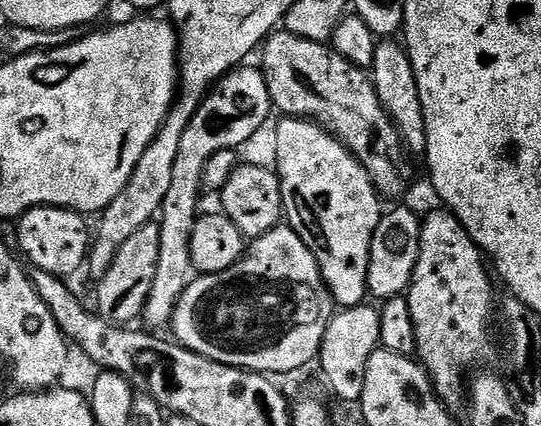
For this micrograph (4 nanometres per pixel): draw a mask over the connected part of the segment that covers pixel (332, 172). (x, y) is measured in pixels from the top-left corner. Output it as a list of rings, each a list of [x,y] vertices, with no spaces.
[[[284,118],[276,128],[276,165],[282,216],[312,252],[323,287],[337,309],[359,308],[368,291],[372,232],[381,222],[381,199],[346,145],[307,118]]]

